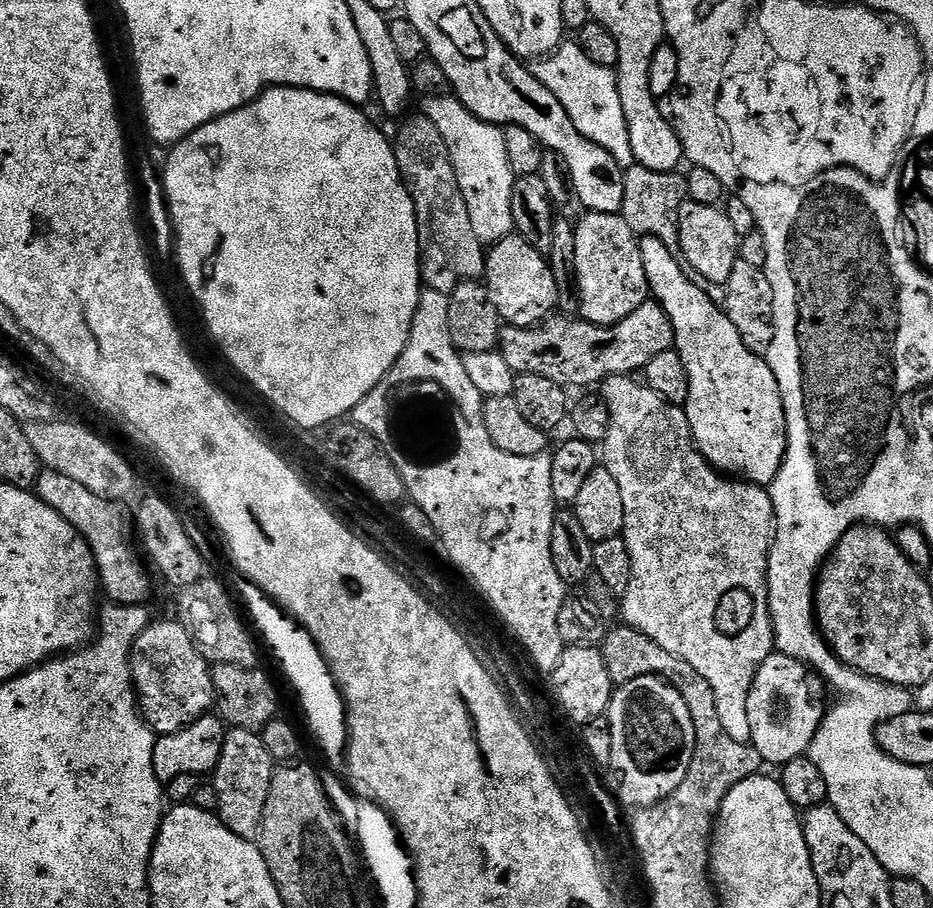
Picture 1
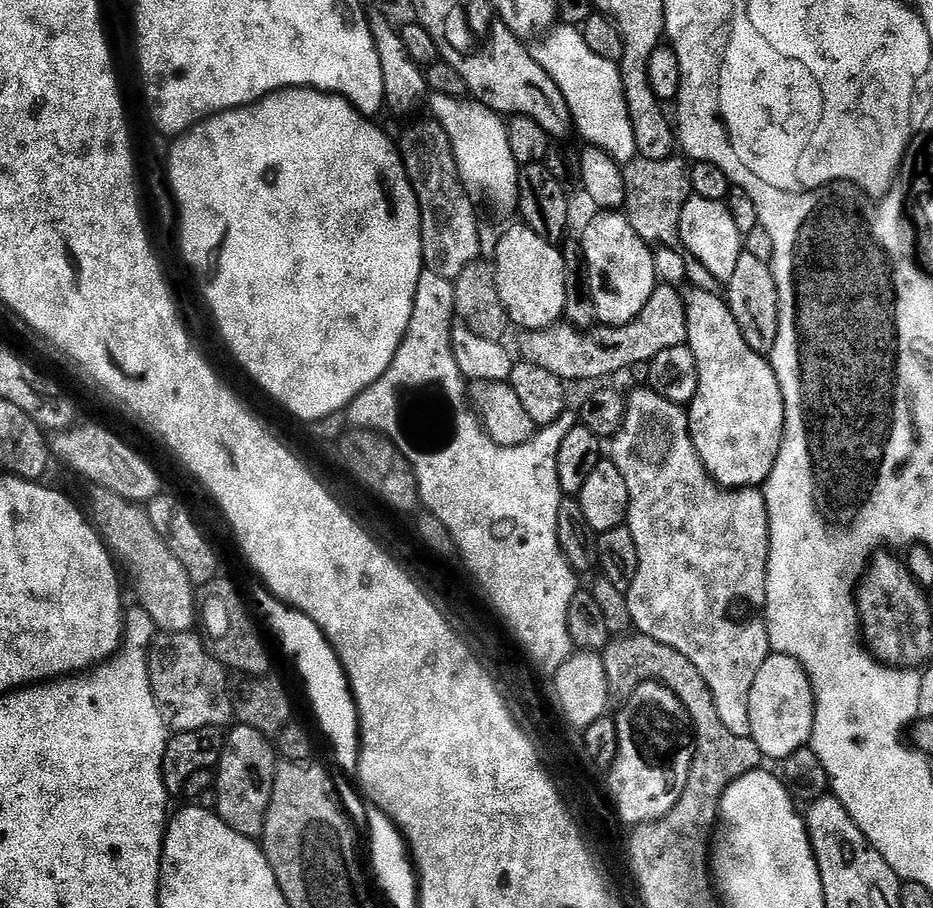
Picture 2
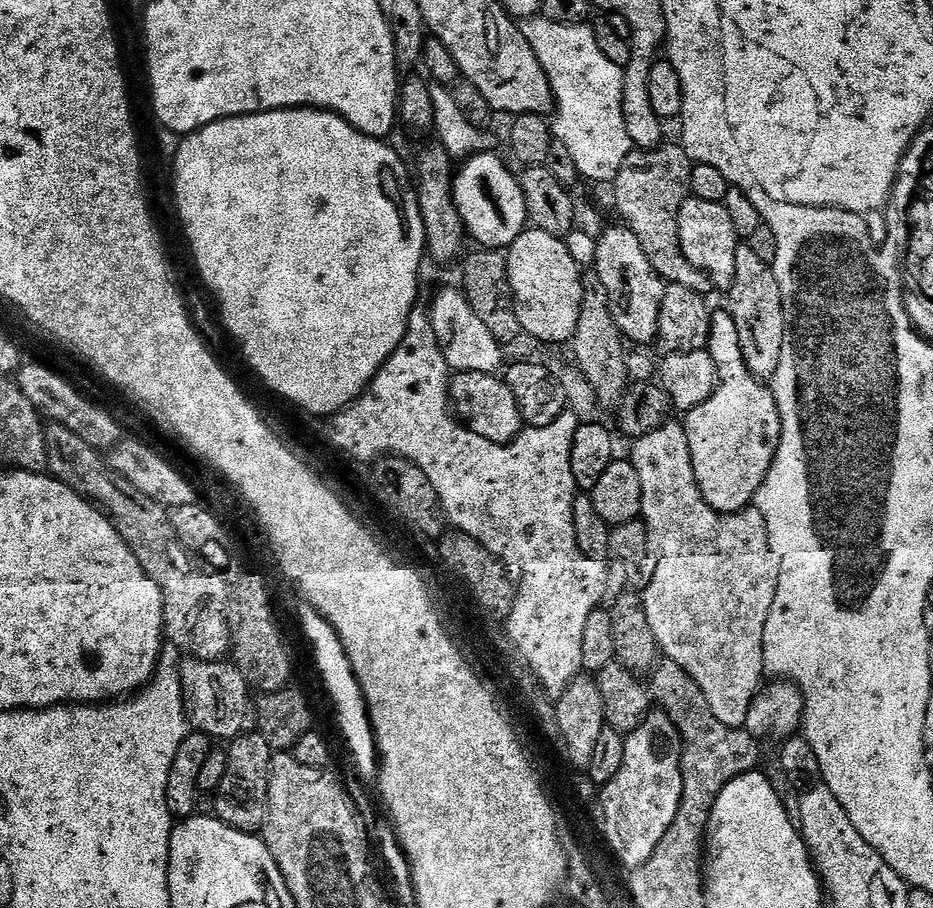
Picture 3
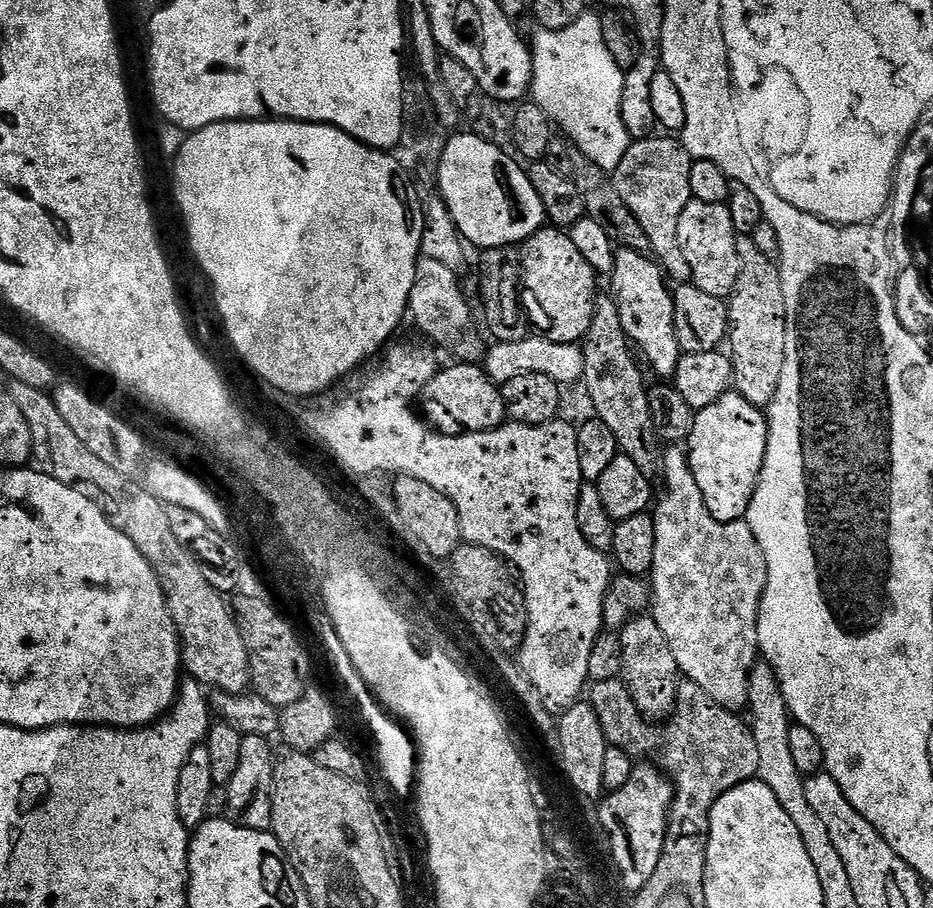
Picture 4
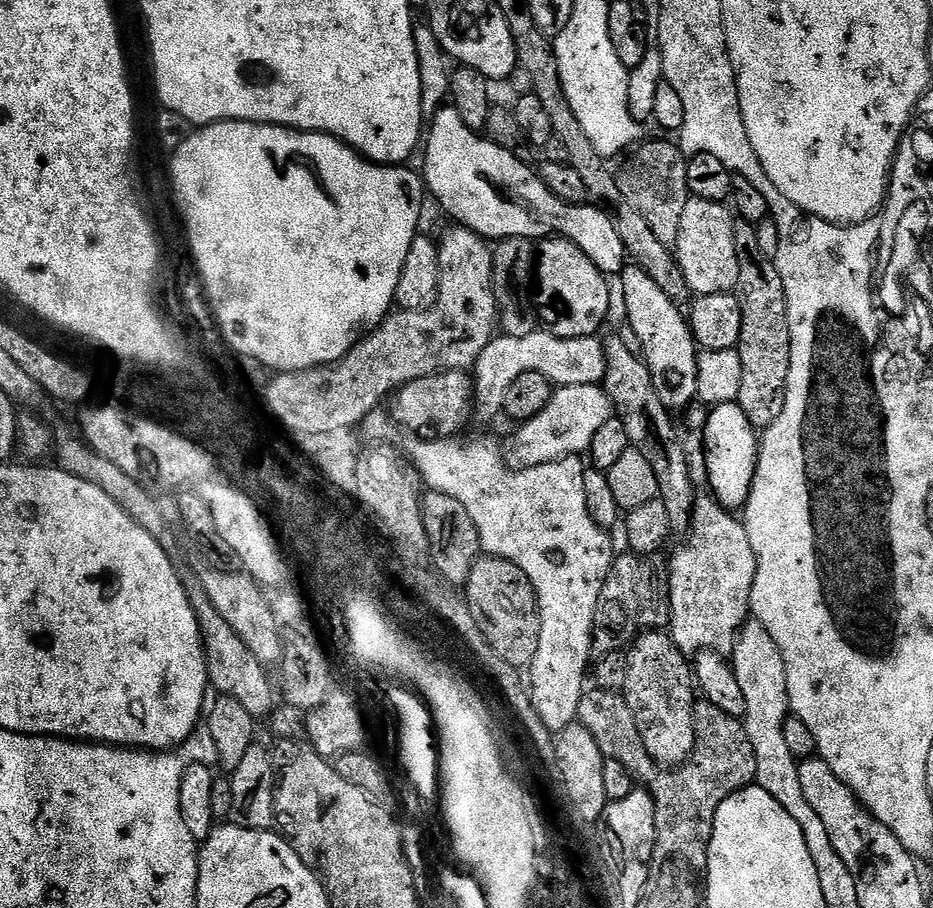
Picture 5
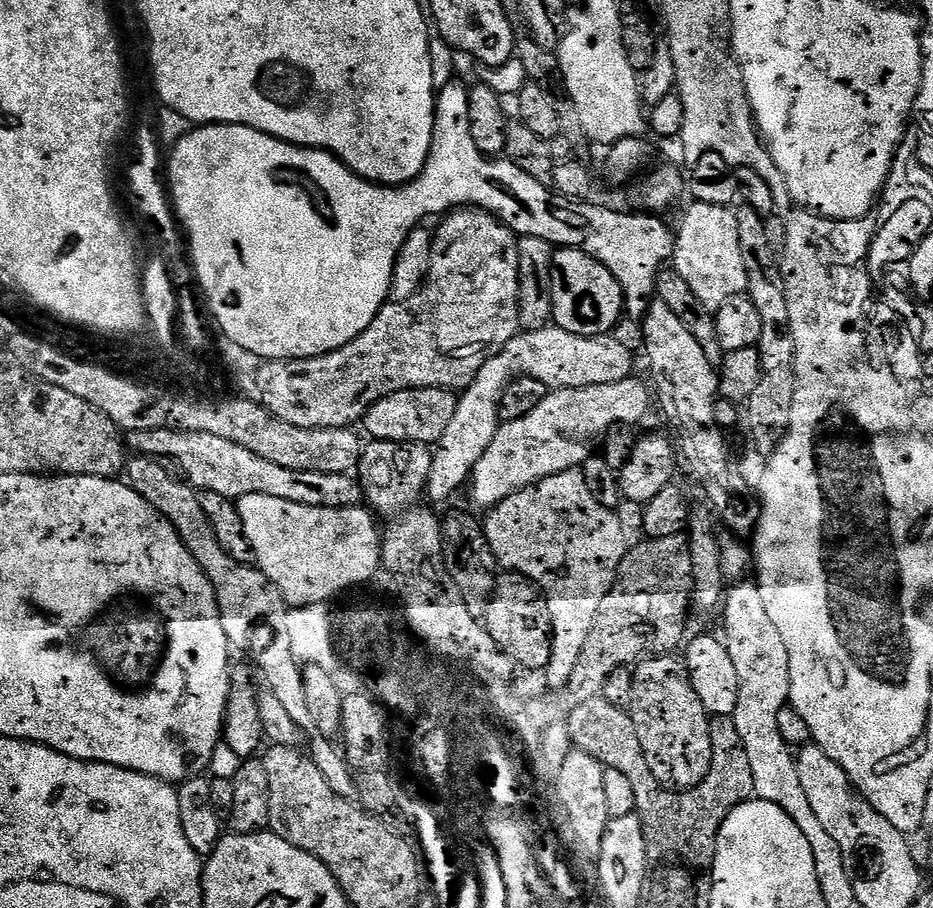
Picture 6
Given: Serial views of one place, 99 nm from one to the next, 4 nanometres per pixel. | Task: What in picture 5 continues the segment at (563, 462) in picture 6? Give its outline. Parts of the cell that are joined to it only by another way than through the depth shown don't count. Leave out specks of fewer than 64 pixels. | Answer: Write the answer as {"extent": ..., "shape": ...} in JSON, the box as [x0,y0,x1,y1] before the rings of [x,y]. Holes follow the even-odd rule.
{"extent":[506,384,614,468],"shape":[[[587,384],[586,386],[560,386],[553,391],[550,402],[546,406],[546,410],[542,410],[542,414],[538,414],[534,418],[523,421],[519,425],[520,428],[512,436],[508,448],[506,444],[506,459],[512,468],[533,468],[534,466],[542,466],[546,462],[554,462],[561,460],[567,456],[580,456],[587,453],[594,442],[594,434],[598,434],[598,430],[605,422],[613,419],[614,409],[612,400],[604,391],[600,384]]]}

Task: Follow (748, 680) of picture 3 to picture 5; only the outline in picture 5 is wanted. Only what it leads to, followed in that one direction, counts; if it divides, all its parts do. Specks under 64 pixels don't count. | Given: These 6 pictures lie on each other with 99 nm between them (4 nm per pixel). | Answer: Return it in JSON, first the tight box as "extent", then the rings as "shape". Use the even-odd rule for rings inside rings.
{"extent":[666,494,756,658],"shape":[[[711,494],[697,495],[692,511],[692,526],[687,533],[688,544],[684,544],[672,556],[672,565],[666,568],[668,578],[668,597],[672,607],[670,635],[673,642],[688,658],[702,651],[714,651],[721,654],[731,653],[736,645],[740,629],[748,623],[752,610],[752,591],[756,577],[756,555],[754,546],[750,546],[748,531],[743,523],[736,520],[729,509],[723,508]]]}

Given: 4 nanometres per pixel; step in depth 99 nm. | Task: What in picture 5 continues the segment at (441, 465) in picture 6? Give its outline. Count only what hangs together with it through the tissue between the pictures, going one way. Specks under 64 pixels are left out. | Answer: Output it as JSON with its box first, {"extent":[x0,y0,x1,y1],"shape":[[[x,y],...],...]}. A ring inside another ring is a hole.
{"extent":[474,330,608,420],"shape":[[[537,330],[534,334],[526,334],[526,338],[514,338],[503,334],[497,335],[488,343],[486,350],[476,360],[474,369],[474,387],[476,389],[476,403],[474,412],[477,417],[484,420],[492,420],[504,411],[504,399],[506,390],[518,378],[518,374],[533,372],[542,374],[553,386],[586,386],[587,384],[600,384],[606,374],[608,356],[604,352],[603,343],[596,336],[586,338],[558,338],[547,330]]]}

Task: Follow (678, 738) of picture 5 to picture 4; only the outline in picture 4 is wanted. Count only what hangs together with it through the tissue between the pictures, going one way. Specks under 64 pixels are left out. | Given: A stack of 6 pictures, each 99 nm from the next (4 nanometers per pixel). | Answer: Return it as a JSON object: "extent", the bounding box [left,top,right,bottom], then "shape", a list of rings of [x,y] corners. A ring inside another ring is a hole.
{"extent":[618,614,680,718],"shape":[[[648,614],[633,617],[630,623],[621,628],[618,635],[622,654],[620,679],[627,687],[636,708],[646,718],[667,717],[675,709],[680,671],[666,636],[659,629],[656,620]]]}

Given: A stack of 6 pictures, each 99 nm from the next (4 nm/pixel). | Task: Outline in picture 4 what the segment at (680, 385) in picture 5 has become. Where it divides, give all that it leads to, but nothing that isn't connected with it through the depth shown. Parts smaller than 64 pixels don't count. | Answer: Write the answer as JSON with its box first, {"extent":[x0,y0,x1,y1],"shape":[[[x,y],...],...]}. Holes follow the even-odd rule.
{"extent":[610,248,682,378],"shape":[[[620,248],[612,262],[610,279],[610,295],[616,301],[618,318],[622,318],[622,330],[627,334],[629,341],[635,345],[638,352],[640,347],[639,355],[648,359],[649,366],[660,378],[675,377],[682,353],[674,330],[672,292],[667,288],[669,285],[660,265],[632,248]]]}

